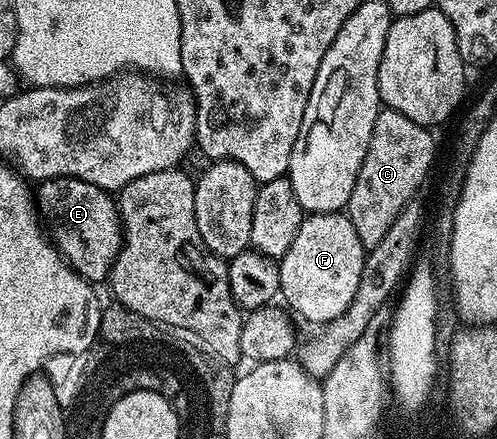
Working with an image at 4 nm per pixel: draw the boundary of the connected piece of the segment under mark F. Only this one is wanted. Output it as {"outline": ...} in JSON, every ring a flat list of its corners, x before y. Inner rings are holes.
{"outline":[[347,212,307,214,298,227,298,235,294,235,294,243,290,243,290,251,278,261,279,296,282,301,284,297,283,304,293,314,296,312,298,316,313,321,316,327,338,319,338,315,354,303,358,283,362,280,365,252,362,239,358,239,358,231,354,231,354,223,350,223]]}

